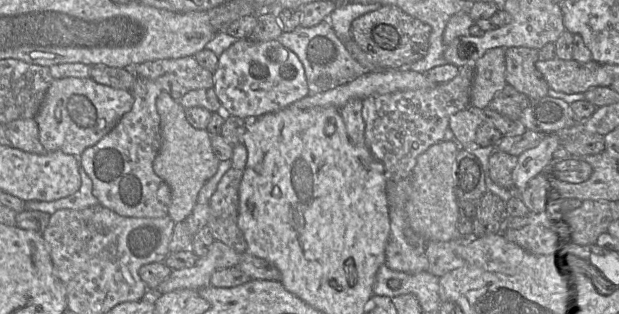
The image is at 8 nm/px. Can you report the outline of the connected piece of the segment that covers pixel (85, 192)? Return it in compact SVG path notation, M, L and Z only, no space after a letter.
M78 157L78 161L81 187L76 193L50 202L25 201L25 208L28 210L41 211L52 215L61 209L83 210L88 207L98 205L99 201L92 192L92 181L81 166L80 157Z

